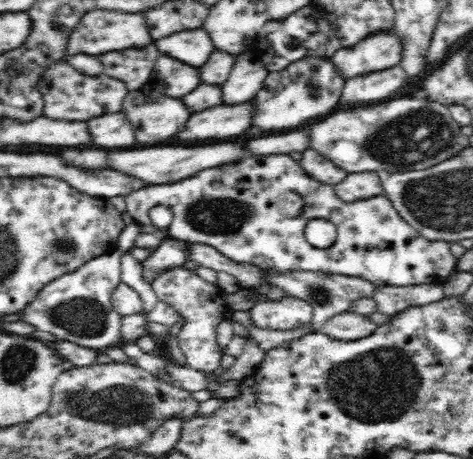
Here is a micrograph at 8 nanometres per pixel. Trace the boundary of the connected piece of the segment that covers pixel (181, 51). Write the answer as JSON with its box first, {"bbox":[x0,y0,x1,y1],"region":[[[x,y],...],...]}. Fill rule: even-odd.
{"bbox":[157,28,215,67],"region":[[[203,28],[175,32],[161,38],[157,40],[157,48],[169,57],[195,67],[203,66],[215,50],[213,40]]]}

